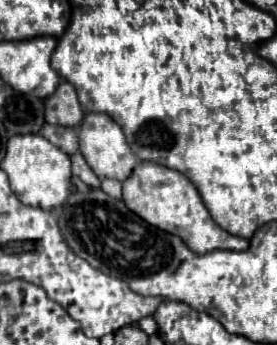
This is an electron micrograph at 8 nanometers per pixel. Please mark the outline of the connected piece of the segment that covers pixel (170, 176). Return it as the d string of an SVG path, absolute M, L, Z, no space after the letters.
M139 161L133 167L131 175L123 181L123 201L135 215L145 219L149 225L181 237L195 253L209 253L213 249L245 251L249 247L247 239L227 233L211 219L199 191L183 173L167 169L159 163Z

